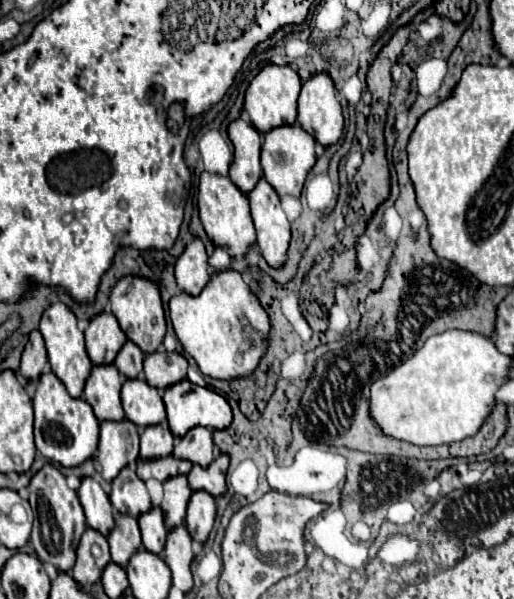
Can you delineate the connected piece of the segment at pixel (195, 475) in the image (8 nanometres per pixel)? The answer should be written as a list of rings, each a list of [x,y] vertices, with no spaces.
[[[221,454],[215,462],[209,464],[209,468],[201,468],[199,464],[195,464],[187,476],[189,486],[193,492],[197,490],[205,490],[209,492],[213,498],[219,498],[227,492],[227,482],[225,482],[225,474],[227,474],[227,466],[229,466],[229,458],[225,454]]]

